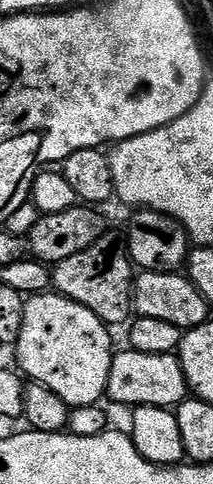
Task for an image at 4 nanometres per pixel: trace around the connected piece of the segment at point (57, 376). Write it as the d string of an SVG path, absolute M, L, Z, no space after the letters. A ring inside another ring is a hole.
M57 293L31 294L24 305L24 325L20 325L16 344L17 366L27 380L52 389L71 409L101 404L116 354L110 331L92 309L76 301Z

